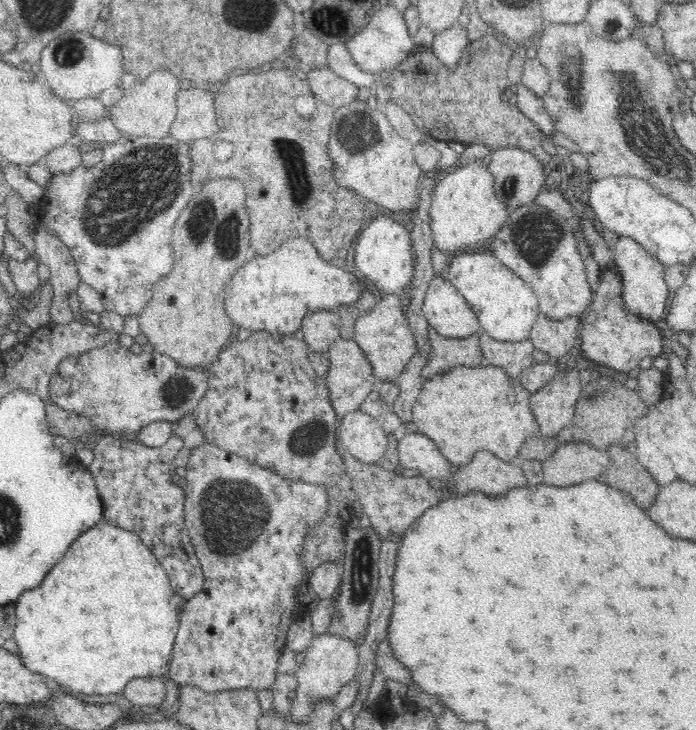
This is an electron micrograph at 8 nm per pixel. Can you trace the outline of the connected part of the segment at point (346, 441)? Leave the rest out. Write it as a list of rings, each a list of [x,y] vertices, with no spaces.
[[[359,408],[342,418],[339,430],[343,448],[360,462],[376,464],[386,454],[386,432],[370,414]]]

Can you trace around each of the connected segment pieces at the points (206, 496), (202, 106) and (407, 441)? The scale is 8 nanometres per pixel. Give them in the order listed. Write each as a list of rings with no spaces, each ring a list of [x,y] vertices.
[[[207,442],[203,446],[194,445],[186,466],[186,484],[184,485],[184,524],[187,526],[189,540],[192,542],[196,557],[204,572],[204,588],[182,603],[179,609],[179,627],[171,652],[169,670],[165,678],[170,678],[178,685],[194,685],[207,693],[226,690],[254,689],[255,691],[271,689],[278,673],[278,658],[285,647],[286,632],[294,620],[298,620],[308,609],[304,603],[296,599],[298,588],[308,580],[306,567],[298,561],[298,552],[302,550],[302,538],[308,532],[308,526],[319,523],[325,518],[328,506],[328,489],[324,485],[314,485],[312,482],[288,480],[270,469],[266,469],[238,454],[234,454]]]
[[[180,90],[177,117],[171,125],[171,136],[185,143],[214,134],[218,124],[212,96],[206,90]]]
[[[420,432],[406,433],[399,436],[397,445],[399,464],[405,472],[417,473],[430,480],[438,480],[449,483],[455,466],[438,449],[438,445],[430,442],[424,434]]]

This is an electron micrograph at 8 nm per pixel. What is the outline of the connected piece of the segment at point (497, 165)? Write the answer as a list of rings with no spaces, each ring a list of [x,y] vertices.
[[[508,147],[492,151],[487,158],[488,172],[494,175],[494,186],[496,195],[500,201],[506,204],[508,212],[512,212],[519,206],[536,202],[542,195],[543,189],[550,181],[550,172],[531,152]]]

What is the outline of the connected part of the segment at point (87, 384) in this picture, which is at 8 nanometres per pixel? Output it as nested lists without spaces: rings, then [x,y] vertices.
[[[101,346],[100,350],[89,350],[86,354],[79,354],[60,362],[60,367],[52,377],[50,398],[64,410],[80,418],[93,431],[110,430],[112,435],[123,432],[139,432],[140,428],[156,421],[170,423],[184,418],[196,410],[206,392],[206,384],[198,380],[194,372],[177,364],[163,352],[142,354],[112,354],[108,346]]]

